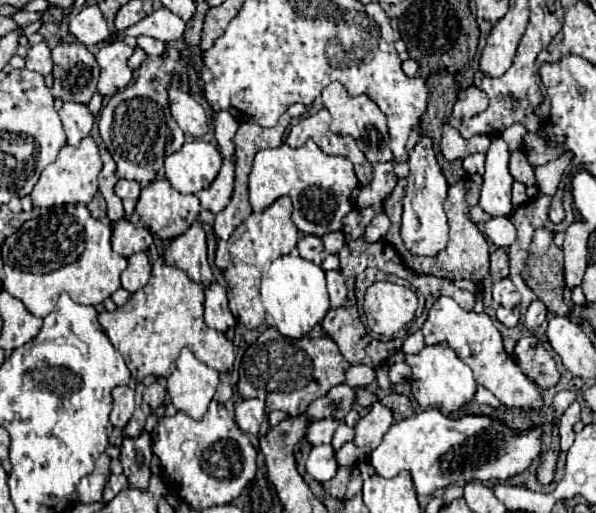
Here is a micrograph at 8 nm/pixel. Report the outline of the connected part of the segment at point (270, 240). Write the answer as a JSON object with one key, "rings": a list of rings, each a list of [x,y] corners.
{"rings":[[[279,197],[267,211],[253,213],[233,231],[229,241],[217,241],[215,265],[223,271],[223,277],[229,285],[229,309],[247,329],[257,329],[265,323],[265,309],[259,297],[259,279],[265,263],[271,263],[281,255],[289,255],[297,247],[297,241],[299,231],[291,219],[289,197]]]}

